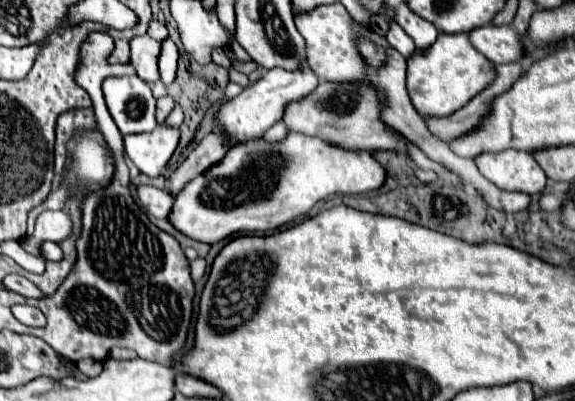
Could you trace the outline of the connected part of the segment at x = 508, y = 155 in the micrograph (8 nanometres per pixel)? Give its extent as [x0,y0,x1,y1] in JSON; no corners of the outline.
[476,149,546,195]

